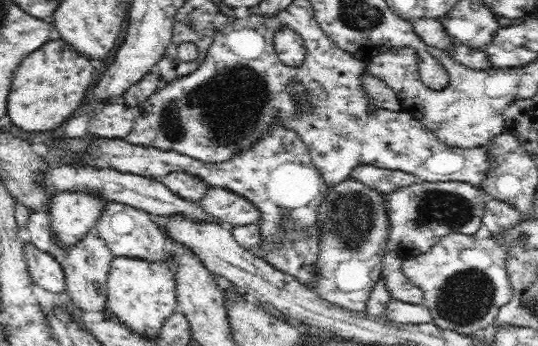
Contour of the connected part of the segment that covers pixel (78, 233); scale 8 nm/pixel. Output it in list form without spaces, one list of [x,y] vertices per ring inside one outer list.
[[[63,190],[53,194],[49,214],[55,238],[69,249],[87,233],[94,232],[107,201],[88,190]]]

